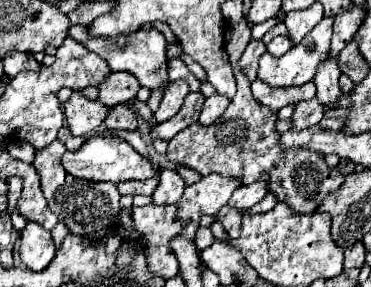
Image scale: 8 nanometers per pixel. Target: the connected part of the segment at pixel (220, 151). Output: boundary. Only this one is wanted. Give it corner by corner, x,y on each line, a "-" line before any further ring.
244,20
238,24
230,24
228,38
226,38
226,52
230,54
230,64
236,74
238,92
234,94
234,104
228,106
228,110
214,122
212,126
200,126
198,122
178,132
168,142
168,160
174,164
182,164
186,168
196,170
202,176
208,176
212,172
224,174
224,176
242,176
244,184
252,184
260,180
262,172
270,176
270,192
278,196
280,202
286,202
294,210
300,212
312,212
318,208
320,198
324,194
330,194
332,190
338,190
344,176
354,170
354,166
346,168
328,168
322,154
308,152
308,150
280,150
278,146
278,132
274,130
276,124
276,112
268,110
260,102
254,100
250,92
250,82
236,70
236,58
244,52
244,46
250,42
250,28

